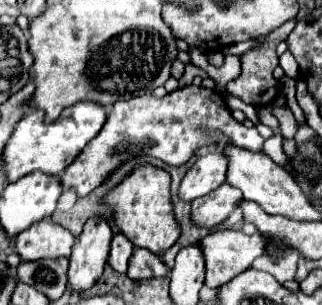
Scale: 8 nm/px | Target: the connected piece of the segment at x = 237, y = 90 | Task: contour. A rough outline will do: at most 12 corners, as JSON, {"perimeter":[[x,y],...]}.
{"perimeter":[[296,19],[274,29],[242,55],[242,73],[228,93],[254,107],[272,105],[280,83],[274,49]]}

